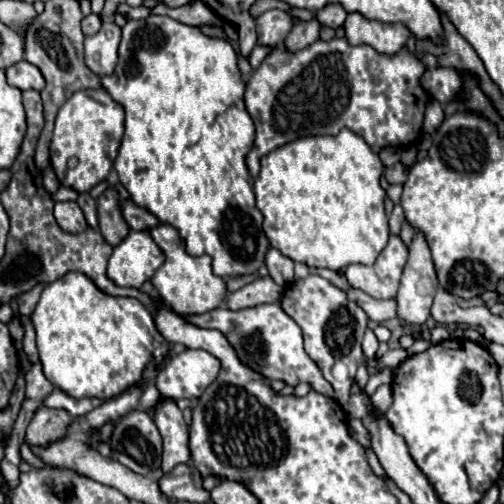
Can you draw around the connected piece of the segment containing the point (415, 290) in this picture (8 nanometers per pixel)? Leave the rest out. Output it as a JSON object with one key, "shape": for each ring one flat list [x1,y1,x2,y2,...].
{"shape":[[422,231,414,233,410,243,410,257,404,267,400,289,396,295,398,317,404,325,424,325,430,317,430,305,438,289,438,277,434,271,430,247]]}

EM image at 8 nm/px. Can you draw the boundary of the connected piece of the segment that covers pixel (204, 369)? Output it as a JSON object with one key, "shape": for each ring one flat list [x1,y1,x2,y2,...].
{"shape":[[184,349,176,353,156,377,156,387,164,397,194,399,216,379,220,361,206,351]]}

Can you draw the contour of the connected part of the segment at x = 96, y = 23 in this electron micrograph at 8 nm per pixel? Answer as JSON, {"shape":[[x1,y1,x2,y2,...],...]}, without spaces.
{"shape":[[90,13,90,15,86,15,86,17,82,19,82,33,84,33,84,35,96,35,98,29,100,29,100,25,102,25,100,17,94,15,94,13]]}

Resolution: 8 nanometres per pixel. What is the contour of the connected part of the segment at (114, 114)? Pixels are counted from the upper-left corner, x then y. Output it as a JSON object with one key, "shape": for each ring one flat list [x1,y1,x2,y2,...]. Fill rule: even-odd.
{"shape":[[106,89,76,91,58,111,50,143,50,163,60,185,86,193,106,181,124,135,124,109,112,101]]}

